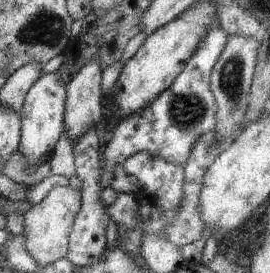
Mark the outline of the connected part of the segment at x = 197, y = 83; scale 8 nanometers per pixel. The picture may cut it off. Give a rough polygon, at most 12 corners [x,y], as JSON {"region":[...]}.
{"region":[[212,22],[169,89],[121,118],[103,156],[111,187],[137,195],[124,163],[186,164],[216,128],[212,69],[228,35]]}

